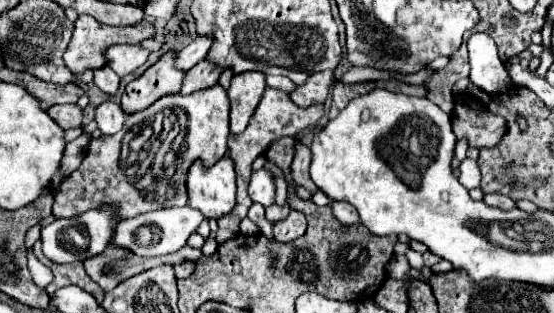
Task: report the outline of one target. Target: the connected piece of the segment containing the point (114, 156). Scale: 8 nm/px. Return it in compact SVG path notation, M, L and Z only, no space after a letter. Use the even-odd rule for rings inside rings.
M220 83L212 85L210 89L202 89L202 93L190 93L190 95L174 93L174 95L164 95L162 99L158 99L148 109L126 115L126 123L124 123L124 129L122 131L118 131L118 133L110 135L110 137L102 135L102 137L90 141L90 147L88 147L88 153L86 153L82 165L72 175L68 175L62 181L62 189L58 189L58 193L56 193L52 213L58 219L62 219L62 217L76 217L76 215L80 215L80 213L84 213L88 209L100 207L104 203L118 203L120 205L118 217L130 219L130 217L136 217L140 213L154 211L154 209L160 209L160 207L186 205L186 173L188 173L188 167L192 165L192 161L202 159L204 165L214 165L228 151L228 145L226 145L226 139L230 135L230 117L228 115L230 115L228 91ZM146 127L152 129L154 135L158 135L158 141L152 141L152 153L146 153L142 161L136 159L132 165L126 163L122 167L120 153L122 153L122 139L124 139L124 135L128 131L134 131L134 129L138 133L138 129L142 131Z

